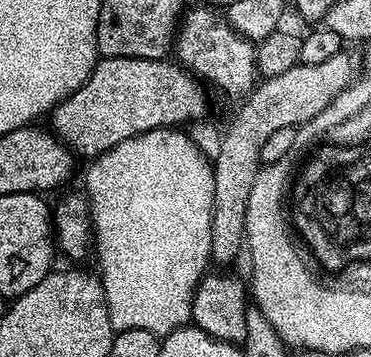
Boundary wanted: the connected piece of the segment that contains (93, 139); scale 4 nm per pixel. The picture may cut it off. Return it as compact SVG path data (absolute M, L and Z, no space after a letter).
M108 56L100 59L96 63L95 69L87 76L87 81L82 84L77 91L73 94L69 94L57 107L51 109L49 113L49 125L50 131L54 133L56 137L62 143L66 144L71 149L72 153L76 157L87 156L86 158L94 158L99 156L103 152L107 152L113 146L117 146L121 142L125 142L125 138L133 138L137 134L142 132L148 132L154 128L169 128L172 126L183 126L186 120L199 120L207 112L207 92L208 89L204 87L202 83L196 77L192 76L186 68L180 66L178 63L172 62L170 59L164 58L161 60L142 60L141 58L113 58Z

